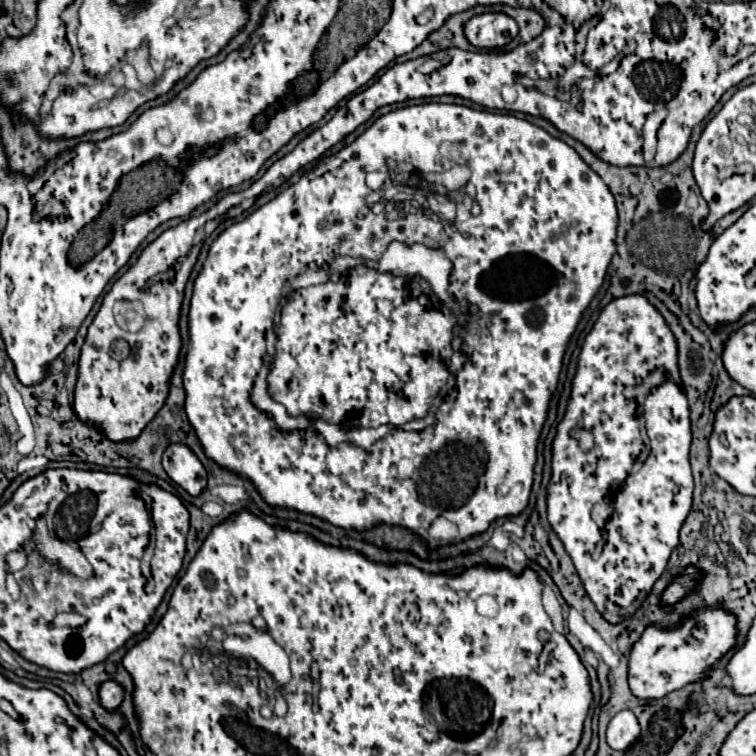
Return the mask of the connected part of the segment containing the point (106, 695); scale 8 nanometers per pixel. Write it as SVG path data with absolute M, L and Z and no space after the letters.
M104 682L100 688L100 702L104 708L108 708L112 712L120 706L122 696L124 696L124 690L118 682Z

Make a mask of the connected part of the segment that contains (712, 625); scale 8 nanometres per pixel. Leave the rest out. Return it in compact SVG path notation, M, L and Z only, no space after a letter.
M722 606L702 608L668 630L654 624L646 626L628 654L628 682L632 694L642 700L654 700L666 696L668 692L684 688L686 684L702 682L708 672L712 672L714 664L734 648L736 634L738 620Z

